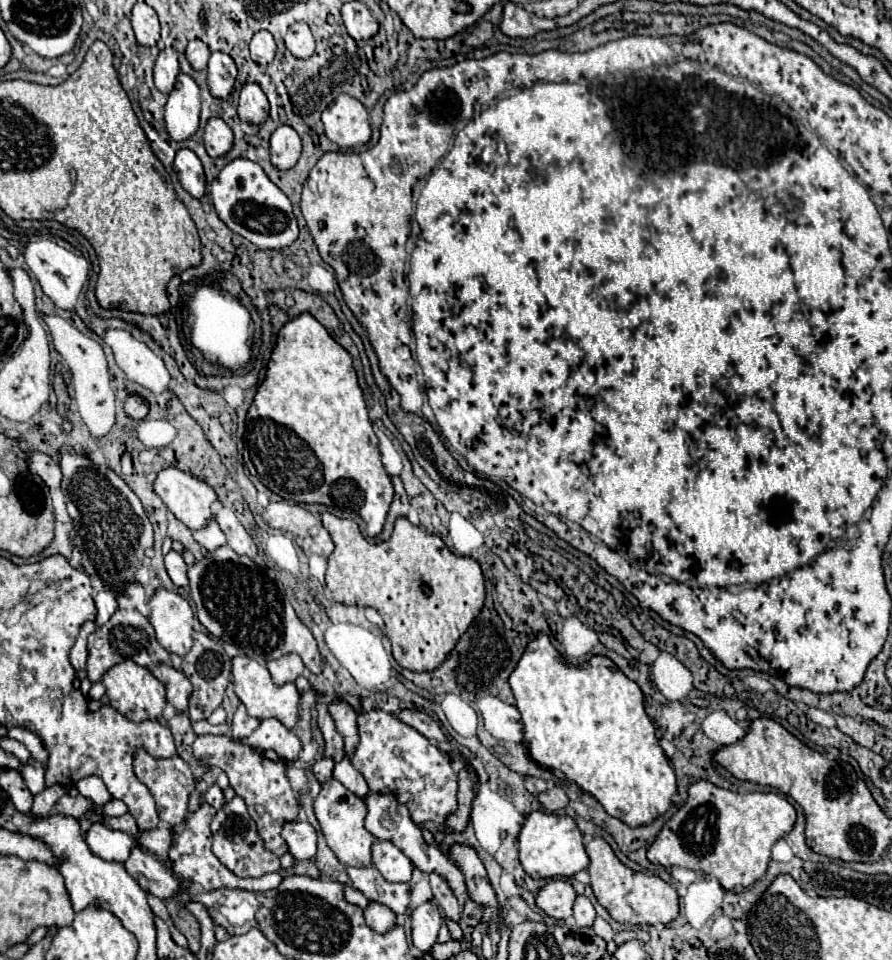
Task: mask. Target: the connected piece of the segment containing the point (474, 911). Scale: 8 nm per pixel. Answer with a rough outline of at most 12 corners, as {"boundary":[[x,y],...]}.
{"boundary":[[469,900],[463,906],[461,926],[477,926],[483,906]]}

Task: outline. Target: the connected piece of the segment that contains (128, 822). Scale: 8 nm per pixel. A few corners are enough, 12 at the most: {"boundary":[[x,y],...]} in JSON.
{"boundary":[[131,814],[105,820],[109,828],[123,830],[137,838],[139,828]]}

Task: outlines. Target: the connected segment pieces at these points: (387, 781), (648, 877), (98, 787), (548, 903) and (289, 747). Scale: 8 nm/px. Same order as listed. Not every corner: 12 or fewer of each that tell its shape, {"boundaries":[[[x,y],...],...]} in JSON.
{"boundaries":[[[359,712],[353,766],[411,818],[443,824],[457,776],[393,714]],[[603,838],[587,844],[595,898],[613,920],[669,924],[677,890],[627,868]],[[99,776],[77,780],[77,788],[93,802],[111,800]],[[549,880],[537,906],[557,920],[573,914],[577,892],[567,880]],[[275,718],[261,720],[243,742],[257,750],[273,748],[287,762],[301,750],[295,732]]]}

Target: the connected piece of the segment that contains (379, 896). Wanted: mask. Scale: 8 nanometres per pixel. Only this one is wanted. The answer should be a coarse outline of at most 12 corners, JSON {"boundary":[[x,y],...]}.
{"boundary":[[345,866],[351,886],[395,914],[409,910],[409,884],[375,866]]}

